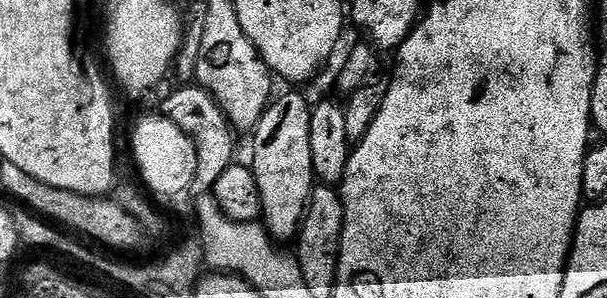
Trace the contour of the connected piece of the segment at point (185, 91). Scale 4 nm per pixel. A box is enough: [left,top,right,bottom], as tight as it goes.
[159,84,237,198]

